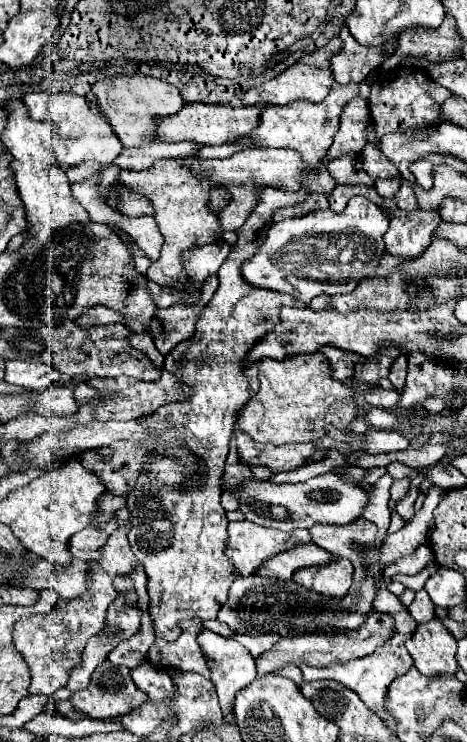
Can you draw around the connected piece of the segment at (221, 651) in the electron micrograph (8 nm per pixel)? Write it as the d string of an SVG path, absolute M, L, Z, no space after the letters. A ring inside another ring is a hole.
M209 629L201 631L199 635L199 643L201 643L201 649L205 651L205 655L209 655L213 659L213 665L211 665L211 681L215 683L217 687L217 695L219 695L219 703L221 703L221 709L223 713L227 715L227 721L229 723L235 723L233 715L229 713L231 705L233 705L233 699L237 695L237 691L241 691L241 687L249 685L255 677L257 677L257 671L255 671L255 659L249 655L249 651L237 643L235 639L231 637L221 637Z

